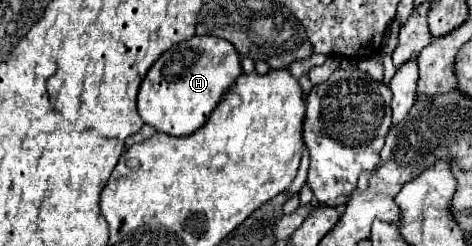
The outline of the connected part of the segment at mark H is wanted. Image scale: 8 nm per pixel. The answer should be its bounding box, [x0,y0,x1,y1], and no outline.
[137,36,241,136]

